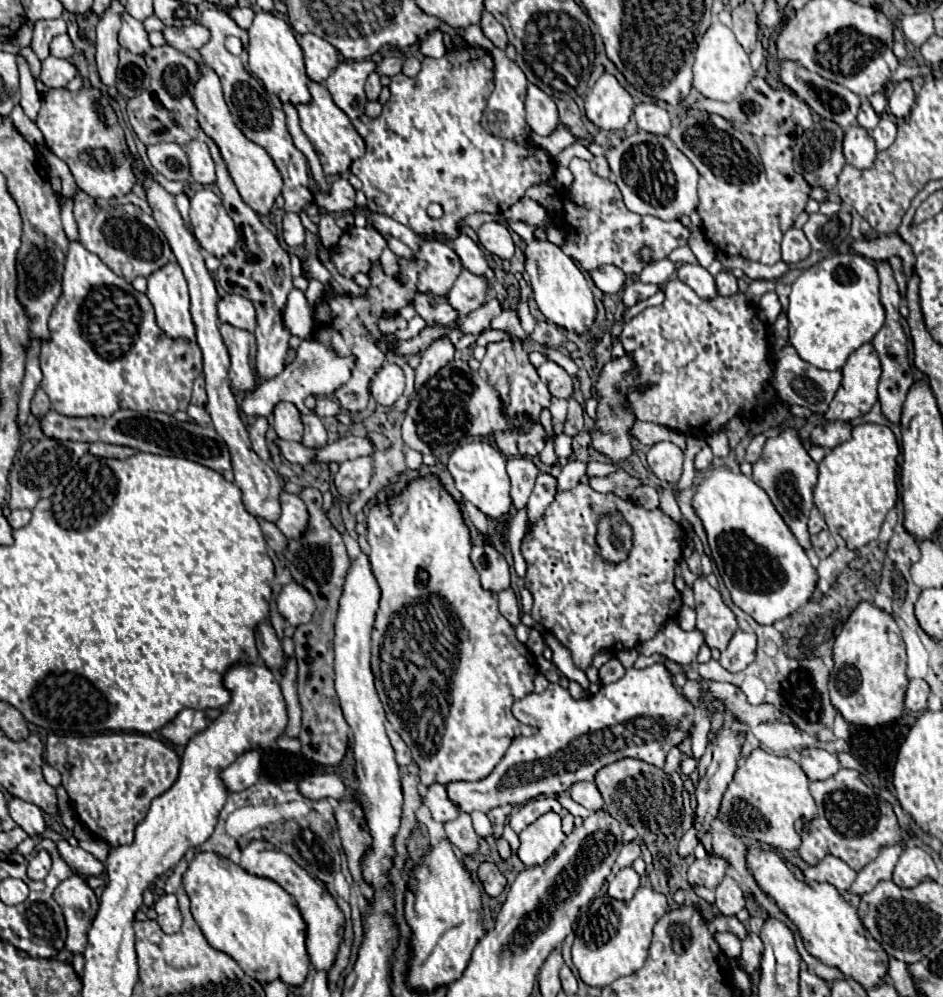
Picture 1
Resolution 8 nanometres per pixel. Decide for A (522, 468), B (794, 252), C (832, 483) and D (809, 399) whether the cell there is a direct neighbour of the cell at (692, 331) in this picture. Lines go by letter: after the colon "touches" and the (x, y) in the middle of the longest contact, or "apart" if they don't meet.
A: apart
B: apart
C: apart
D: touches (772, 375)

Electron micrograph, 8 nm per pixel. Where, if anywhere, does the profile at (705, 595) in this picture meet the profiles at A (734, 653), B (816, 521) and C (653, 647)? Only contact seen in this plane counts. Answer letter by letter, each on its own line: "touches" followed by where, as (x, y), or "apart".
A: touches (730, 639)
B: apart
C: touches (702, 632)

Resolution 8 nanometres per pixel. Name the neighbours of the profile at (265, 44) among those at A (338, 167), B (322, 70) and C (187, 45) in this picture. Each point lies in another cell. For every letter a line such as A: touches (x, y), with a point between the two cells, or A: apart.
A: touches (309, 93)
B: touches (303, 59)
C: apart

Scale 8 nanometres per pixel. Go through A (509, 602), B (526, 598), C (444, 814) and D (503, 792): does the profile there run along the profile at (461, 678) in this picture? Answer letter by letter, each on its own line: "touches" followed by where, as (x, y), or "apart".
A: touches (503, 615)
B: apart
C: touches (434, 783)
D: touches (509, 744)

